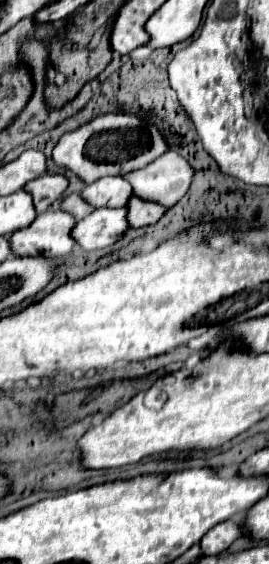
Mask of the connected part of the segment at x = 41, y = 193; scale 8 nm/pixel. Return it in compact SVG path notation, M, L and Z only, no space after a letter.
M42 175L38 179L32 179L24 185L24 191L32 195L36 213L44 213L50 209L50 205L62 197L64 189L68 187L68 181L64 175Z

